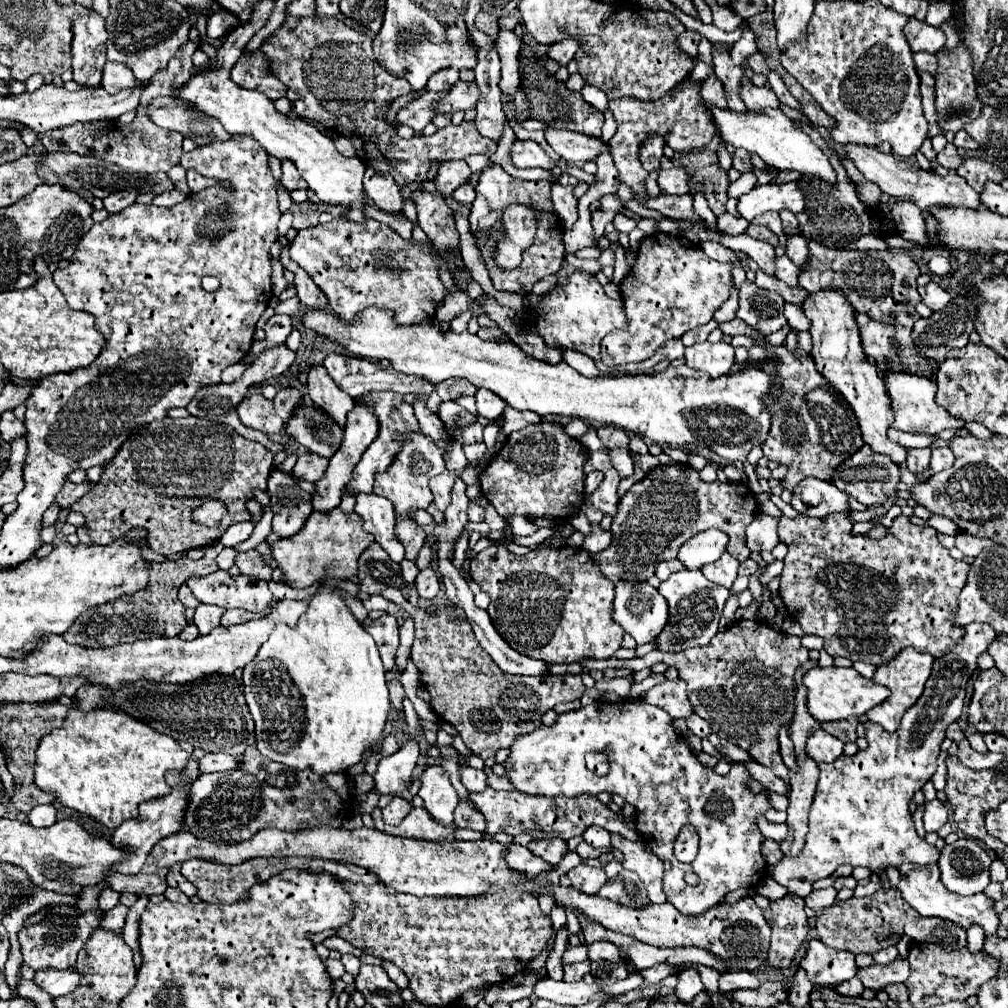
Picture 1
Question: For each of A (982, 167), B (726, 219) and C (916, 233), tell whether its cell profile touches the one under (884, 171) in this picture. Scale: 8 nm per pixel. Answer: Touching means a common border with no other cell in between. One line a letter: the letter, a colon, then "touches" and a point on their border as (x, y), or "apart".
A: touches (967, 182)
B: apart
C: touches (918, 206)

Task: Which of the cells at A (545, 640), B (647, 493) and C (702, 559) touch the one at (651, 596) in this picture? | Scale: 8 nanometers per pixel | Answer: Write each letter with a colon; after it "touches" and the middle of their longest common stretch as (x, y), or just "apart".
A: touches (612, 611)
B: touches (630, 579)
C: apart

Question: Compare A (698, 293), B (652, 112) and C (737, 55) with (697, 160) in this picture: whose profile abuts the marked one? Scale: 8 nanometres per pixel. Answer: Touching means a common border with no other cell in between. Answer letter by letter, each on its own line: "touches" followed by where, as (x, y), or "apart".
A: apart
B: touches (695, 149)
C: apart

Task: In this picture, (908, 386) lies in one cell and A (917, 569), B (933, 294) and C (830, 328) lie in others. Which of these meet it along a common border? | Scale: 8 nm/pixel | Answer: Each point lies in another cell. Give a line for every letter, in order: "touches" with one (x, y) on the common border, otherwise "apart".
A: apart
B: apart
C: touches (889, 400)

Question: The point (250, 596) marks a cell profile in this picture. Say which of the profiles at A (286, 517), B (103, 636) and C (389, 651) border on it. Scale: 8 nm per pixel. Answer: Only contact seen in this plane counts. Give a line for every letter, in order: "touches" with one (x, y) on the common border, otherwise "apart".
A: apart
B: touches (200, 576)
C: apart

